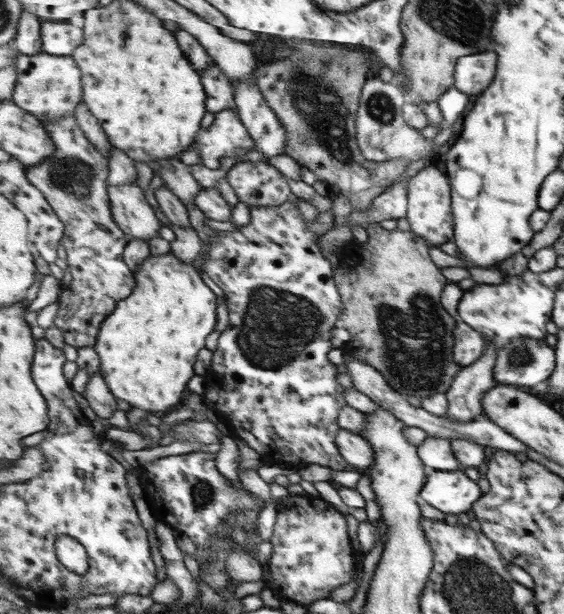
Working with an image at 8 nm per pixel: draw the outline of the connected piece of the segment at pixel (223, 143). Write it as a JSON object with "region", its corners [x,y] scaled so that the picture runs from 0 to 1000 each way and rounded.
{"region":[[[417,178],[385,184],[379,202],[358,208],[337,241],[351,246],[356,265],[379,277],[390,274],[395,254],[415,256],[426,243],[456,244],[452,228]]]}

